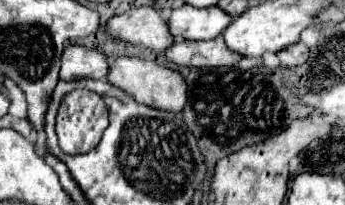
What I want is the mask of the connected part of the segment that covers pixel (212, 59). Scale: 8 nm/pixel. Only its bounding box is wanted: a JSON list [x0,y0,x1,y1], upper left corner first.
[164,35,240,67]

